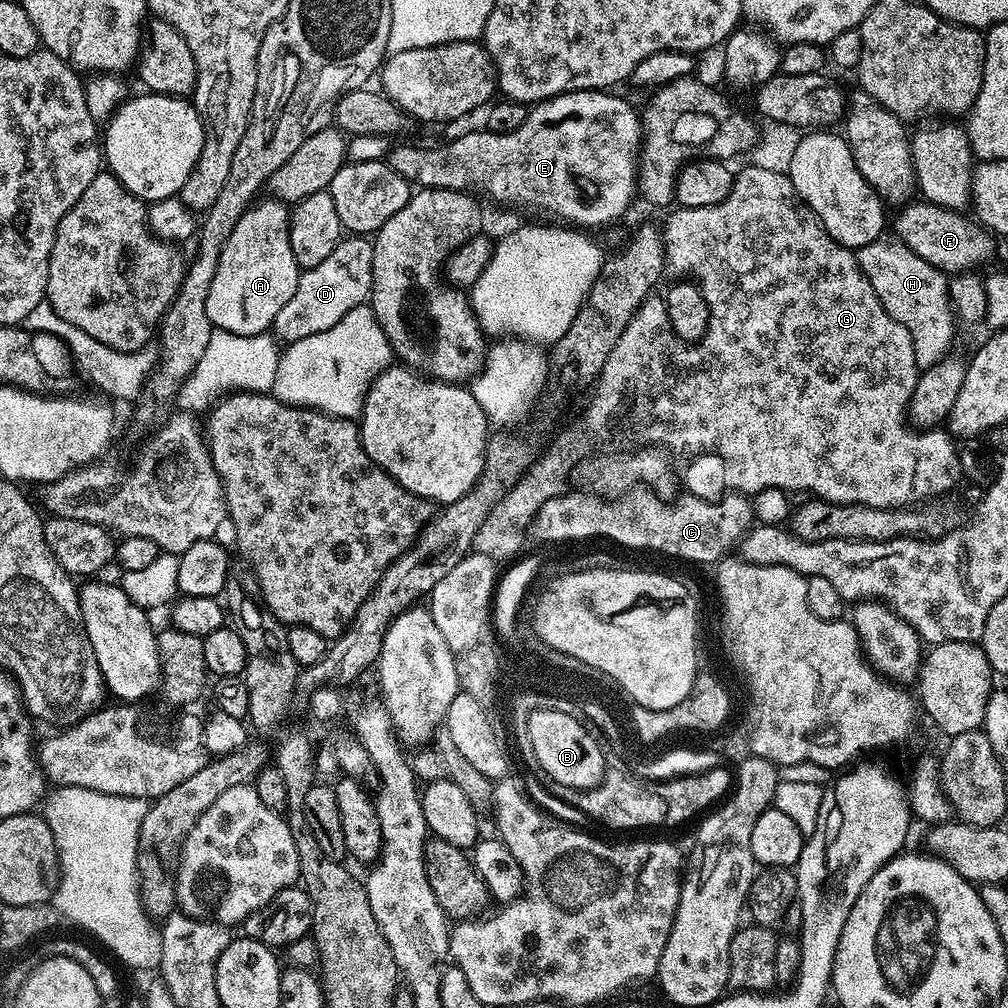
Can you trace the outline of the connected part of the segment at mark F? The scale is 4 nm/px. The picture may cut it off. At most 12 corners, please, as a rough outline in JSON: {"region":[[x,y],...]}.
{"region":[[909,203],[894,232],[945,274],[991,258],[993,233],[963,211]]}

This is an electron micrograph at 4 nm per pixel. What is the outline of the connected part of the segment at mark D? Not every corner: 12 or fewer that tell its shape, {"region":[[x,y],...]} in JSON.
{"region":[[341,239],[303,269],[272,322],[284,344],[336,325],[371,294],[372,243]]}

